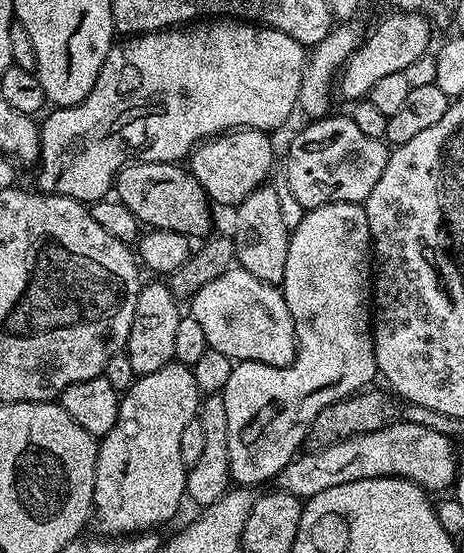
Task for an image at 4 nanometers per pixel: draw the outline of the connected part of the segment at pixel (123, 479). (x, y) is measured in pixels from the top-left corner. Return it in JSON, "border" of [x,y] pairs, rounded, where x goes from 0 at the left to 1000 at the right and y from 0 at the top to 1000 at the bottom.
{"border":[[[369,656],[345,664],[345,671],[328,671],[325,675],[308,675],[291,680],[289,689],[280,694],[269,711],[261,712],[254,727],[254,749],[250,750],[250,765],[241,772],[241,779],[233,779],[228,788],[218,792],[211,807],[211,835],[207,837],[207,866],[203,868],[203,926],[198,929],[200,948],[211,948],[222,966],[228,967],[287,967],[293,964],[310,964],[317,960],[338,958],[338,949],[349,949],[356,942],[366,942],[384,928],[392,906],[401,899],[401,850],[403,843],[388,830],[388,792],[397,772],[405,772],[405,765],[414,756],[427,752],[427,736],[431,731],[431,712],[422,700],[422,685],[418,684],[418,669],[405,660],[386,660]]]}

